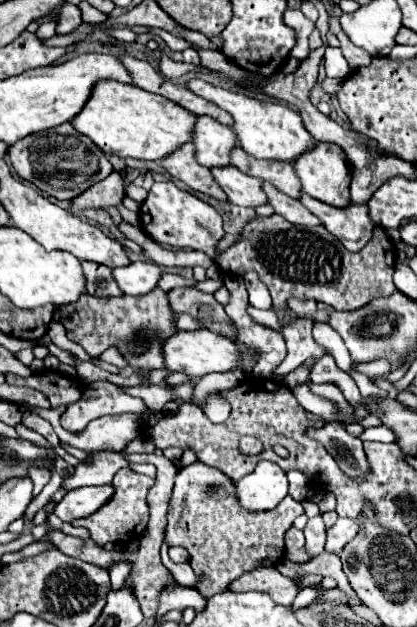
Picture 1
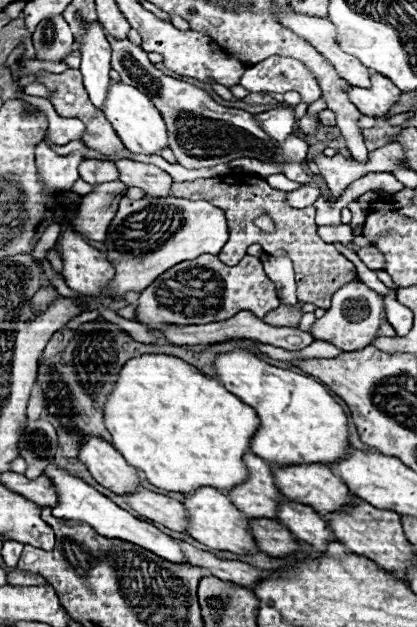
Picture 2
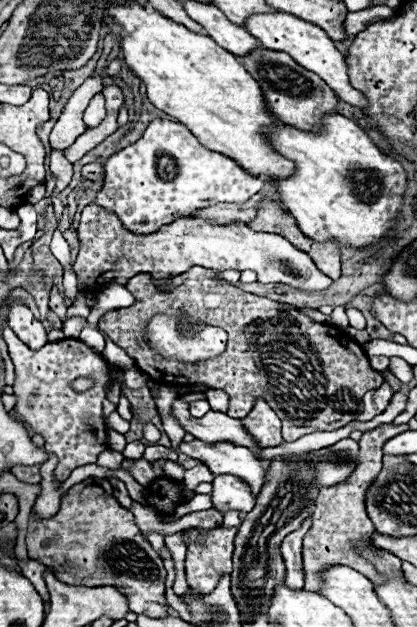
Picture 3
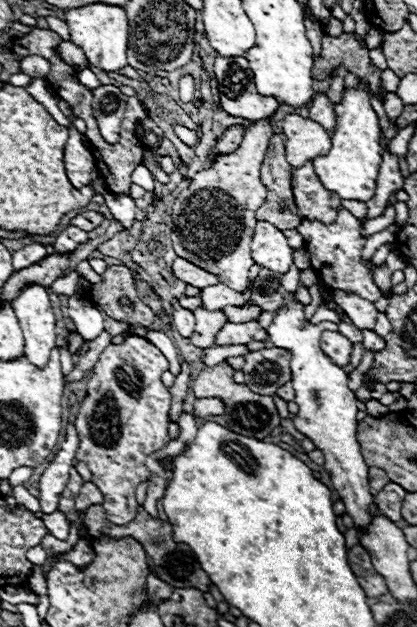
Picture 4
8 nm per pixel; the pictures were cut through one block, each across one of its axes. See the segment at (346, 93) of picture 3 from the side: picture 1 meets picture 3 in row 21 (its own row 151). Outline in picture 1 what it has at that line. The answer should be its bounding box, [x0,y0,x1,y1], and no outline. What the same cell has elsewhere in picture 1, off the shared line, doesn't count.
[186,78,314,164]

